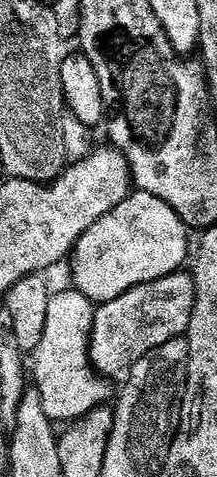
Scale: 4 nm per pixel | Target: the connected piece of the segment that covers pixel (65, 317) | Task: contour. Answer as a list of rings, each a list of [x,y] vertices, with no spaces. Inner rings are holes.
[[[74,289],[56,290],[49,301],[49,313],[45,316],[45,337],[41,337],[41,345],[37,345],[33,353],[35,359],[33,387],[41,393],[41,405],[45,409],[45,417],[49,417],[56,425],[70,424],[85,413],[104,406],[111,395],[111,387],[107,384],[110,382],[91,366],[91,330],[95,320],[95,308],[96,304]]]

